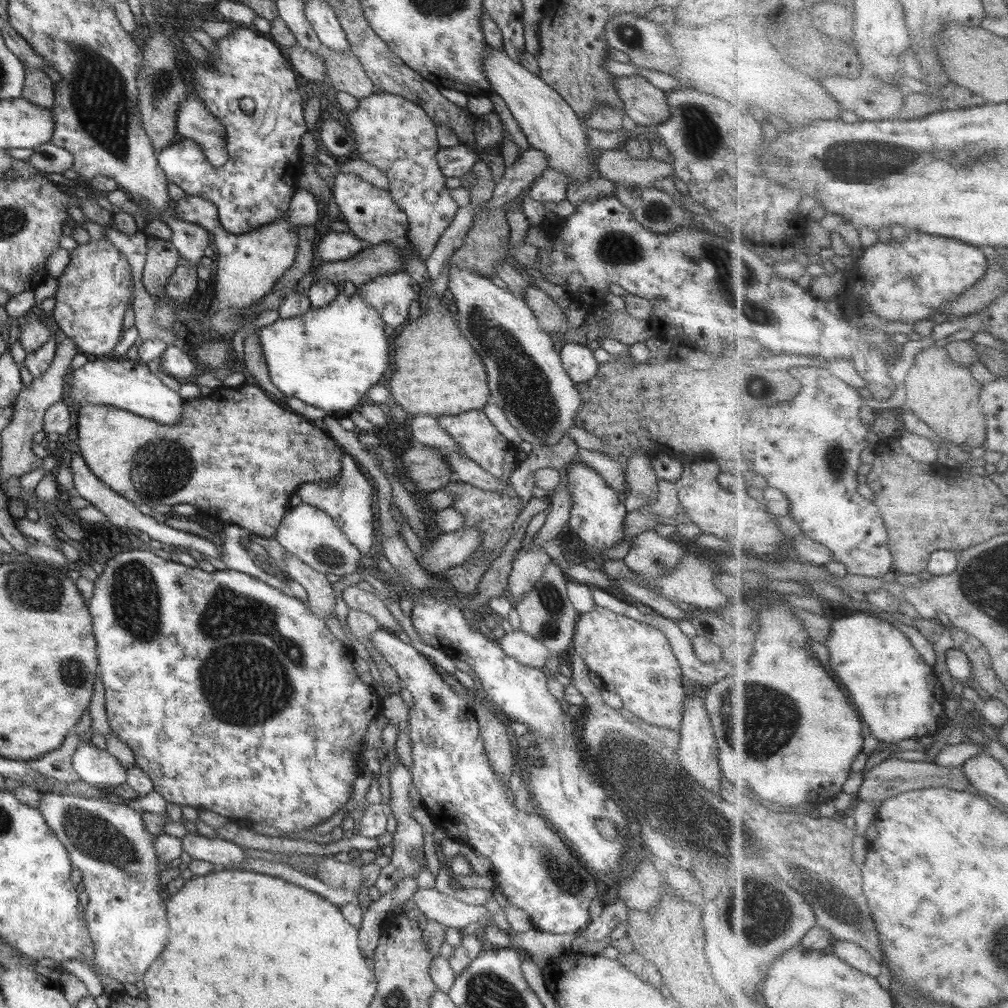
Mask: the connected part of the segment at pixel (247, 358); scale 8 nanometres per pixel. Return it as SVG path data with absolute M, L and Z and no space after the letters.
M259 329L252 330L246 338L244 338L244 364L247 370L256 378L258 386L270 395L272 400L285 400L285 394L280 392L274 383L270 380L267 369L265 356L263 355L263 347L259 343Z

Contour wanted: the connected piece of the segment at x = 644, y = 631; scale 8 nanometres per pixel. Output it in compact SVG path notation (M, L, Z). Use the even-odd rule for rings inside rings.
M596 605L594 610L581 614L578 618L572 642L575 654L582 658L589 670L598 674L605 689L622 699L623 708L627 709L631 718L661 728L680 730L684 704L687 700L686 690L682 685L681 666L673 653L671 643L662 631L645 622L638 622Z

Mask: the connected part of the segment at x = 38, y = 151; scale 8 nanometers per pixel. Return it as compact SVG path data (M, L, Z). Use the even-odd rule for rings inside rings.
M51 142L32 146L32 149L34 154L28 158L28 161L36 169L40 169L45 173L56 172L58 174L63 174L64 171L72 169L74 155L66 149L60 148Z

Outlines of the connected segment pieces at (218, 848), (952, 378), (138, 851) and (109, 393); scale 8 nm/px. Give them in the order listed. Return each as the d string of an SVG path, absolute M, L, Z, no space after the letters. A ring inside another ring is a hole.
M187 832L183 836L182 849L188 852L192 859L220 864L226 866L226 869L240 869L240 864L247 858L241 846L217 836L200 835L198 832Z
M929 347L917 354L915 363L907 377L907 408L925 421L941 438L955 444L967 444L972 448L986 446L989 439L988 415L982 411L982 390L980 380L974 377L972 369L956 363L947 348Z
M42 792L40 795L42 802L38 806L39 812L66 847L72 868L81 870L81 882L89 897L85 919L88 933L94 941L94 972L106 973L110 979L116 979L122 984L138 982L166 948L169 936L166 900L162 897L162 892L166 890L160 883L161 871L157 867L159 862L154 849L155 835L144 827L142 813L128 805L112 803L104 798L76 796L70 792Z
M110 357L98 358L94 361L89 361L82 367L72 370L72 384L70 384L70 400L66 397L68 406L74 404L93 404L106 405L110 407L121 408L134 414L145 416L154 422L160 424L178 424L178 420L182 420L182 412L184 412L184 400L178 391L170 389L156 374L150 371L150 368L145 363L138 360L128 358L114 359Z

